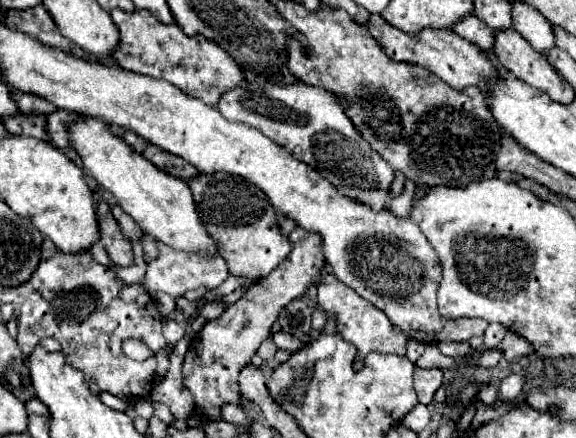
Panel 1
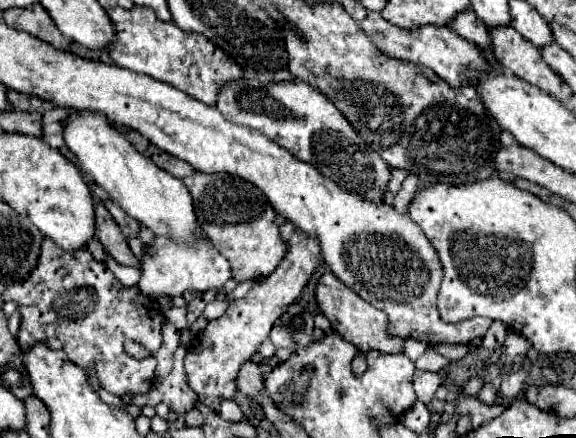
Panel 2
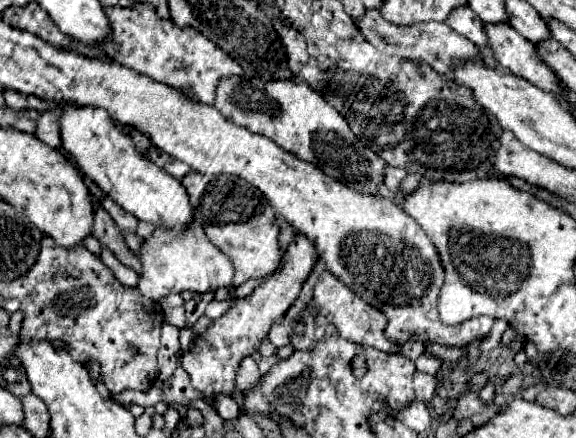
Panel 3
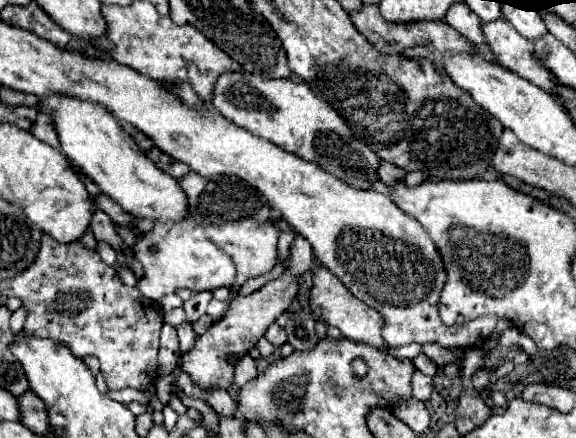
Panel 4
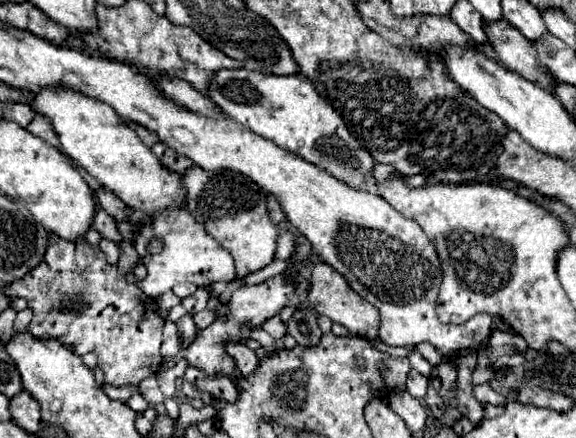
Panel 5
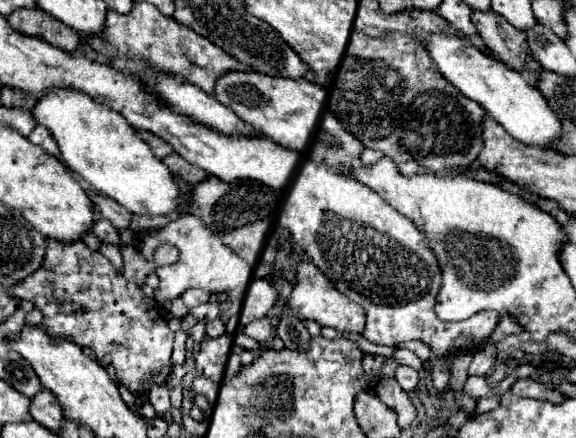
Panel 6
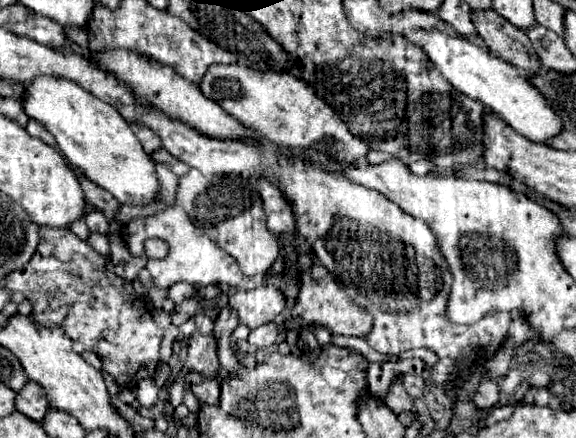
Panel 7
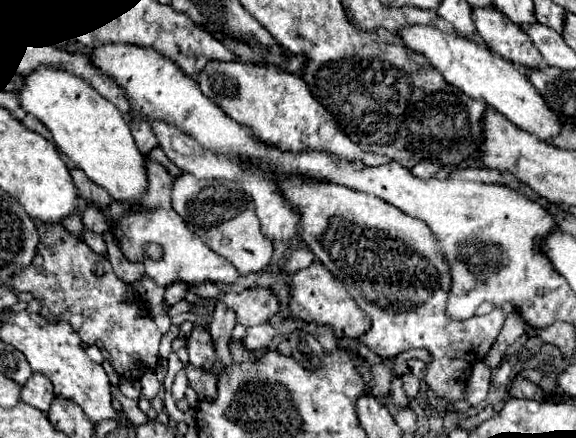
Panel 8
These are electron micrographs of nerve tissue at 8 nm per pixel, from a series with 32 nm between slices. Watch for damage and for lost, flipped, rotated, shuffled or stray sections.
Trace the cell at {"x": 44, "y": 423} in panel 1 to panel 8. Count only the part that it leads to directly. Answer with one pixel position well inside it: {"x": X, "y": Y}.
{"x": 39, "y": 393}

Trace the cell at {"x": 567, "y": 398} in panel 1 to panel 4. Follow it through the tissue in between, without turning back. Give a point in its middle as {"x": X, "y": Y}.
{"x": 564, "y": 401}

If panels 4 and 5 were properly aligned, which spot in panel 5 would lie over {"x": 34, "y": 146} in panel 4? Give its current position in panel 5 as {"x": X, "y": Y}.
{"x": 36, "y": 145}

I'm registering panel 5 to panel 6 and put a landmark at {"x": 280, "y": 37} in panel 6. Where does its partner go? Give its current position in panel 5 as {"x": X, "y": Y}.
{"x": 274, "y": 32}

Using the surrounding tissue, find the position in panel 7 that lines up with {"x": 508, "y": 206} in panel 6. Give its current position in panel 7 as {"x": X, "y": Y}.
{"x": 515, "y": 205}

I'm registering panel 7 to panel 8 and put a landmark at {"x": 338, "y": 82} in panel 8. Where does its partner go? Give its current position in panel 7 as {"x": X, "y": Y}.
{"x": 339, "y": 81}

